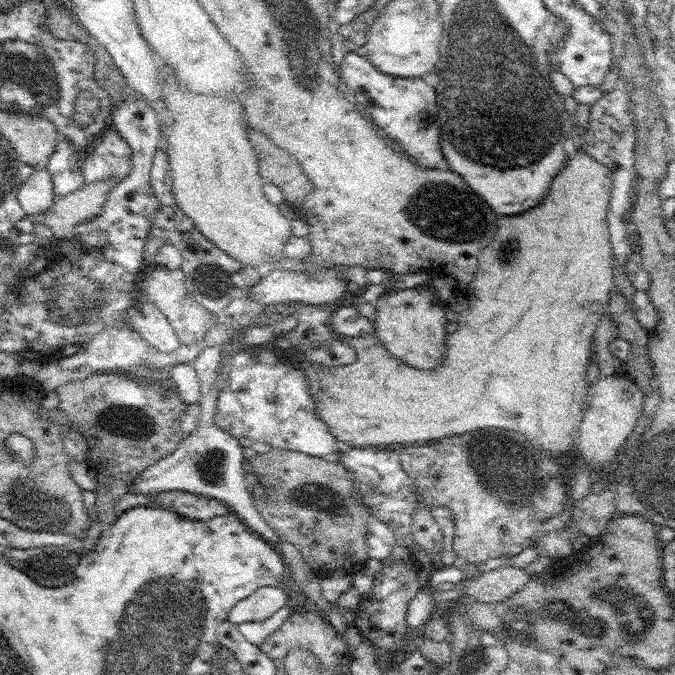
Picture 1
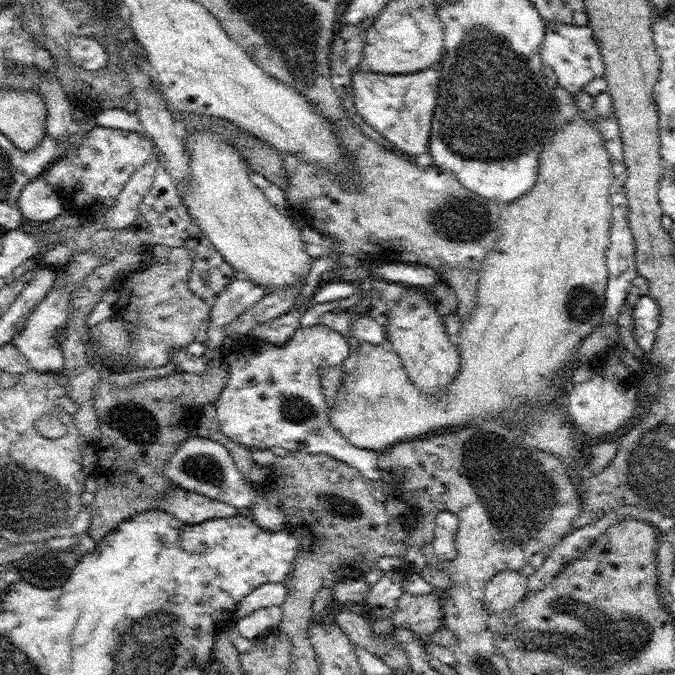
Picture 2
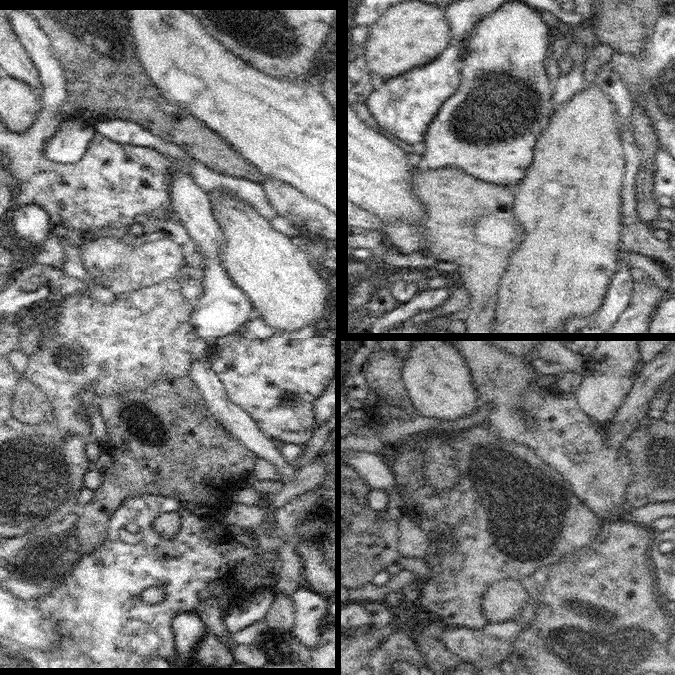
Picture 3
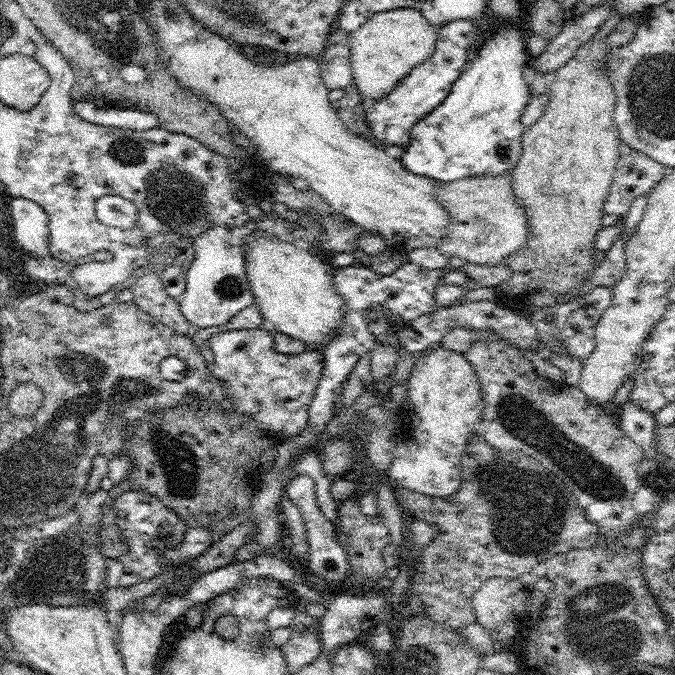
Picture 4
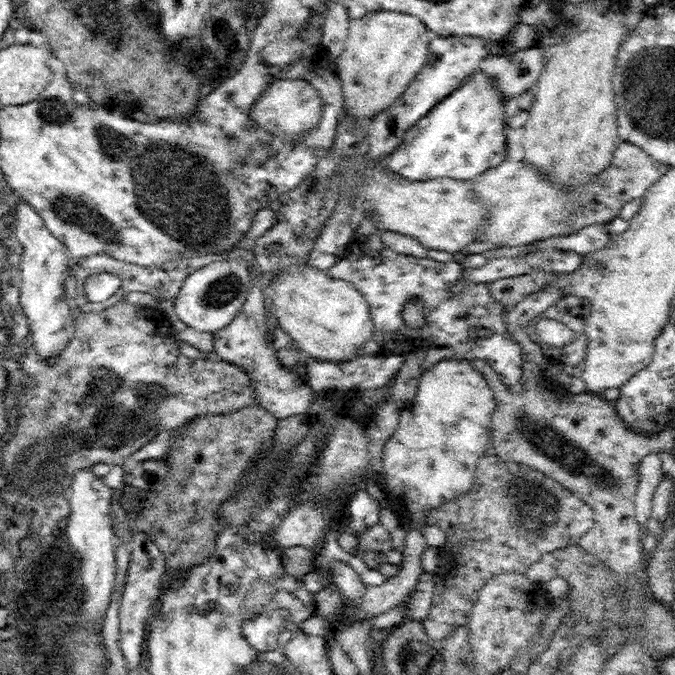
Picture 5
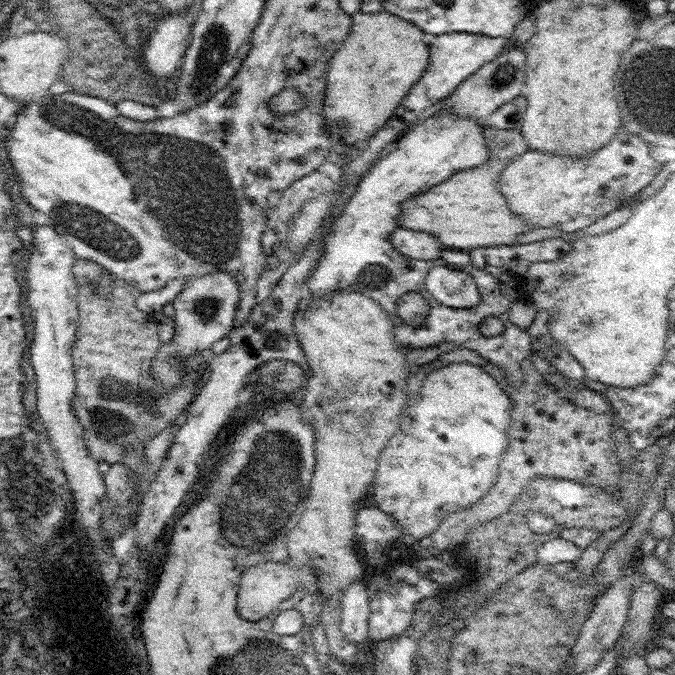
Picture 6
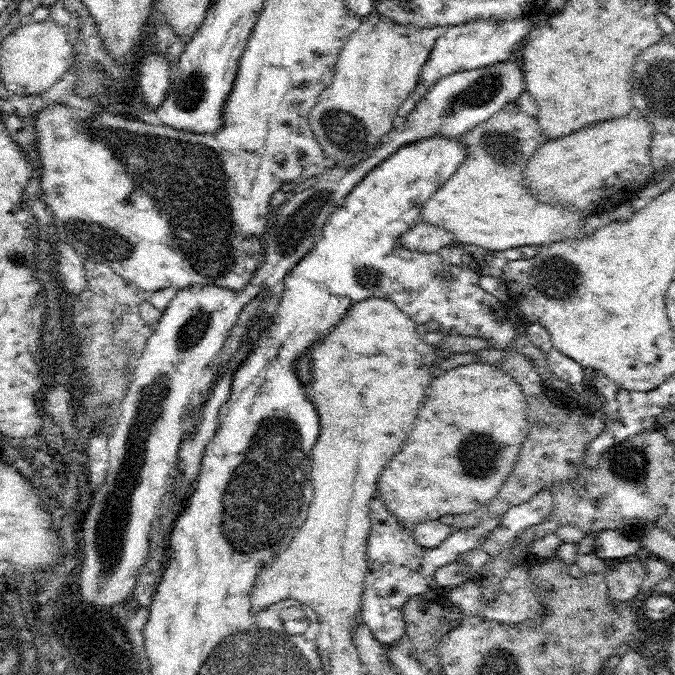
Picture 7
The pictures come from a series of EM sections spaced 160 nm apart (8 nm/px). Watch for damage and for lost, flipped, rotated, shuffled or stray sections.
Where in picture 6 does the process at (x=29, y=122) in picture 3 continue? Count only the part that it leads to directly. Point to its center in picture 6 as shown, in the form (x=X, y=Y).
(x=26, y=66)

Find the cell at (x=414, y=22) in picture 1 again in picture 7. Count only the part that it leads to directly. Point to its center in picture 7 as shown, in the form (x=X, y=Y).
(x=380, y=66)

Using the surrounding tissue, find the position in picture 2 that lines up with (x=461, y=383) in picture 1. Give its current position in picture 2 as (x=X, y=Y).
(x=461, y=383)

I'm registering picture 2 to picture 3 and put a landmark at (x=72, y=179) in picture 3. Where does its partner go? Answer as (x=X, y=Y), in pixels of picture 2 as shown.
(x=74, y=169)

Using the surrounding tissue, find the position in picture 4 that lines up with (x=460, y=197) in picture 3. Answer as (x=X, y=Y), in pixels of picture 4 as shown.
(x=450, y=202)

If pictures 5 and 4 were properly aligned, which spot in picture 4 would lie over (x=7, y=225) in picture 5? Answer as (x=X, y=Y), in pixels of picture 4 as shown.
(x=7, y=225)

